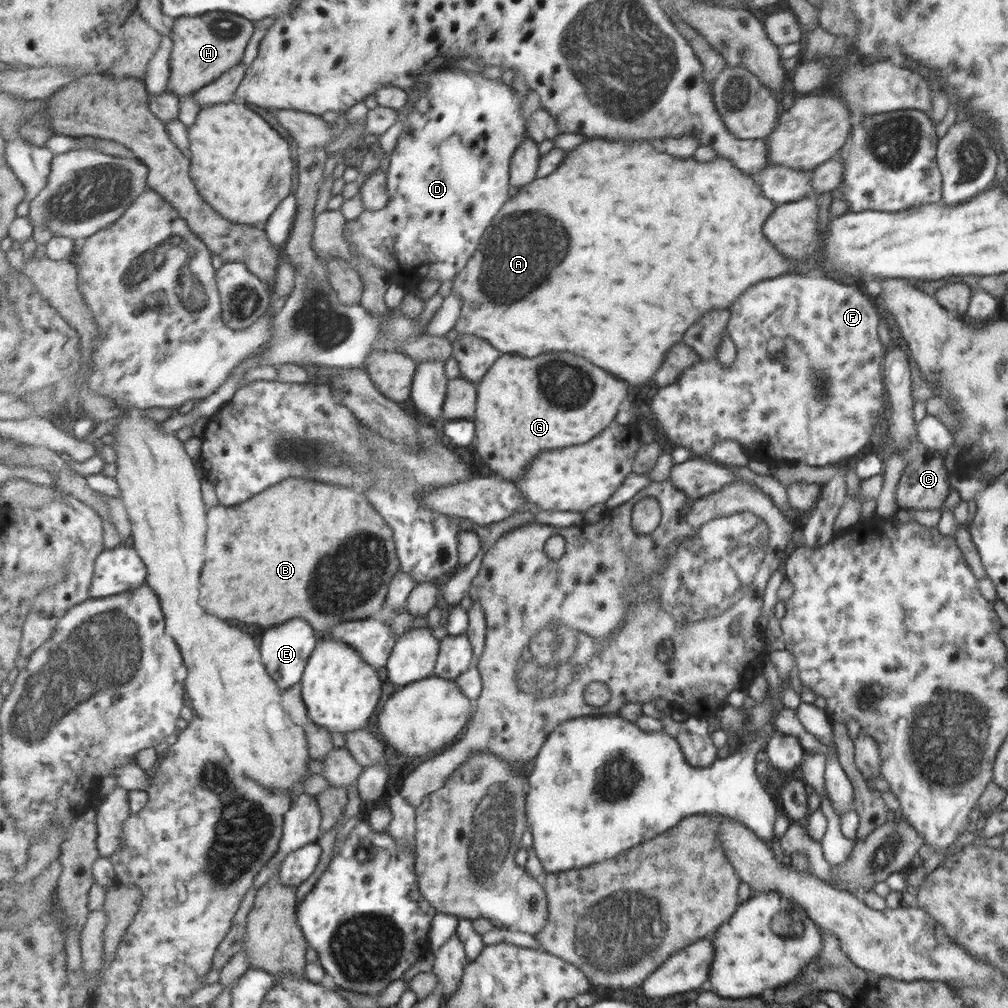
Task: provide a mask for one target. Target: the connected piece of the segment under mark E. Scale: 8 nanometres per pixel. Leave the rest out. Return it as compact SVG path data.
M293 618L291 622L285 622L285 624L273 628L265 628L260 645L263 662L266 663L267 672L282 687L283 693L302 681L304 670L318 642L318 633L312 628L311 623L305 619Z

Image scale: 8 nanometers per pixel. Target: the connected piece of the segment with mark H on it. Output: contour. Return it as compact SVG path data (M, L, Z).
M219 11L199 17L181 17L170 22L174 48L170 61L169 92L181 99L190 98L241 63L249 40L255 38L257 25L255 21L248 21L237 14Z

